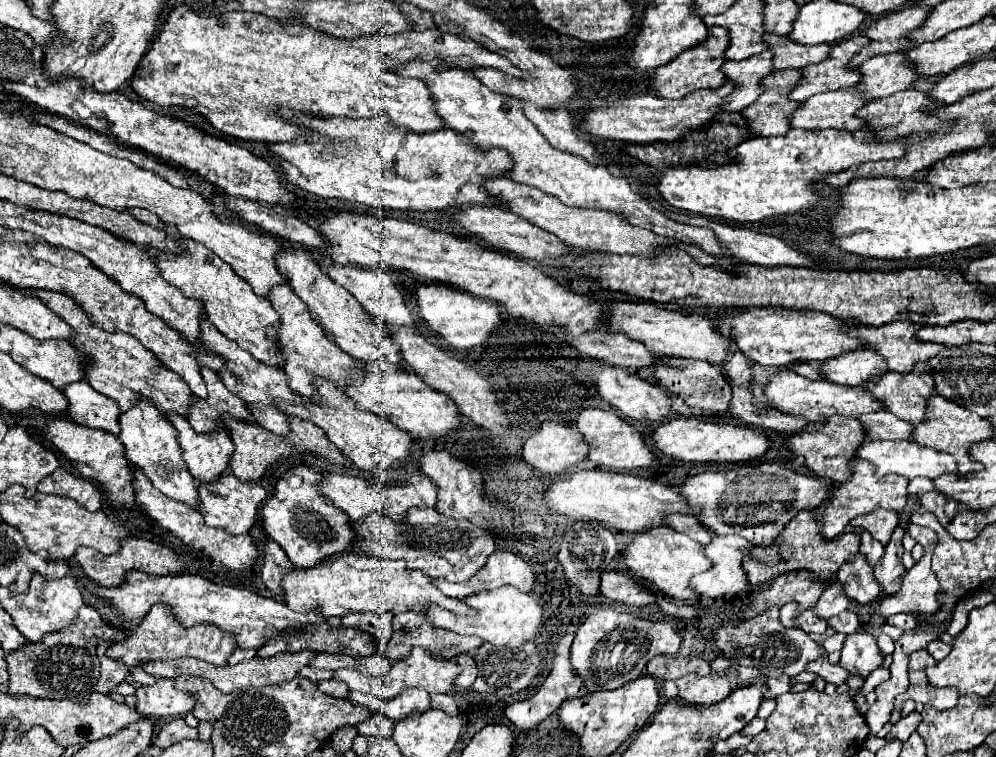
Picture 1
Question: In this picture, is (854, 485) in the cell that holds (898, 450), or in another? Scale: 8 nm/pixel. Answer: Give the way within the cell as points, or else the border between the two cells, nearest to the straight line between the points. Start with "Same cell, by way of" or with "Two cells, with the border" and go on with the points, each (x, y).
Two cells, with the border (855, 456), (872, 463), (875, 466), (875, 474), (877, 476), (894, 474), (909, 480)

